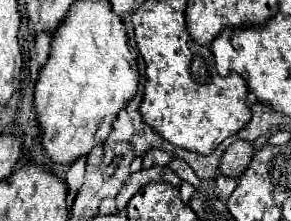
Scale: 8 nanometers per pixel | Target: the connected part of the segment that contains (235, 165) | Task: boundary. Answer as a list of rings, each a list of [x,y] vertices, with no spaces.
[[[242,140],[232,142],[224,152],[224,156],[220,158],[220,174],[238,178],[244,172],[244,168],[250,164],[252,156],[254,156],[254,146],[250,142]]]

